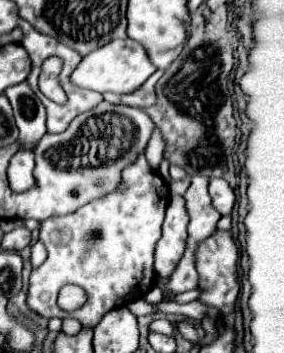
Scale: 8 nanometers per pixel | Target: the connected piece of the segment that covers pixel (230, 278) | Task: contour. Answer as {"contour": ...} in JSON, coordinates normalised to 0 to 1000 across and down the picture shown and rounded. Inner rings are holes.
{"contour":[[[761,654],[746,671],[718,677],[711,694],[697,694],[690,711],[690,762],[704,779],[704,853],[739,864],[746,875],[768,875],[782,892],[824,887],[824,858],[845,824],[845,807],[831,796],[831,739],[838,739],[838,705],[817,683],[817,666],[803,654]]]}

